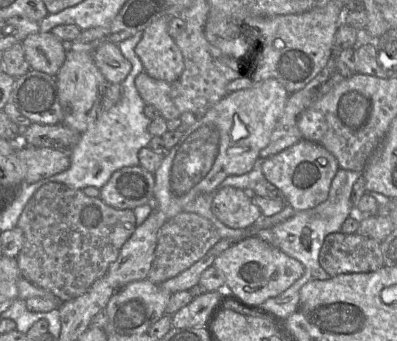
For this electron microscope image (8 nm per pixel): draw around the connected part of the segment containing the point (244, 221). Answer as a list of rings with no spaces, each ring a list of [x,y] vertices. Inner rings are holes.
[[[232,186],[216,191],[212,197],[211,209],[218,220],[233,229],[249,229],[262,217],[260,208],[253,202],[253,195],[246,190]]]

